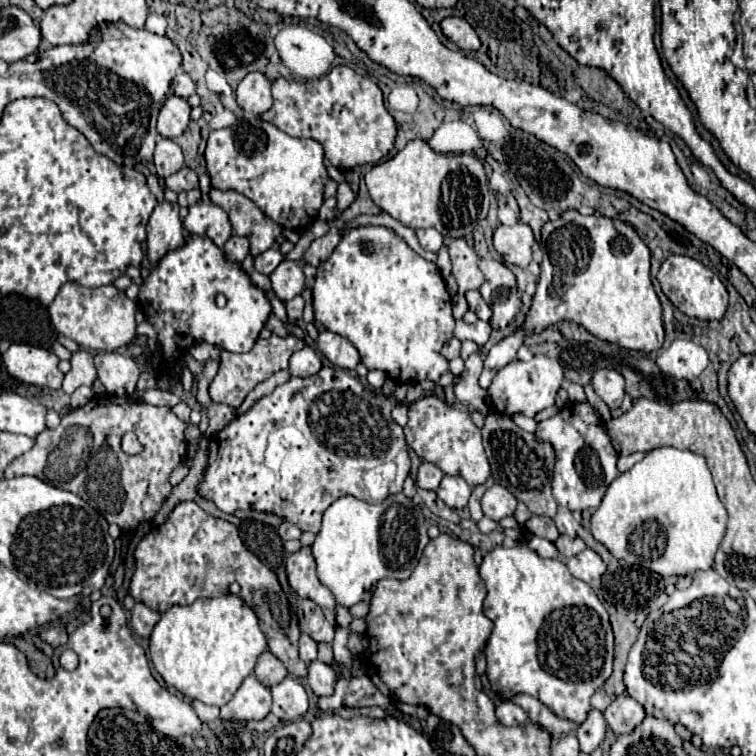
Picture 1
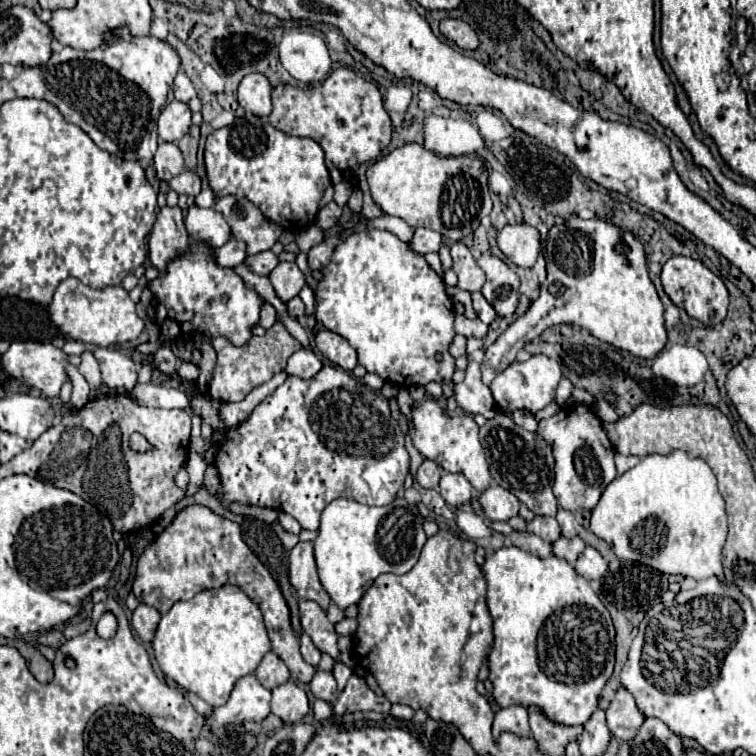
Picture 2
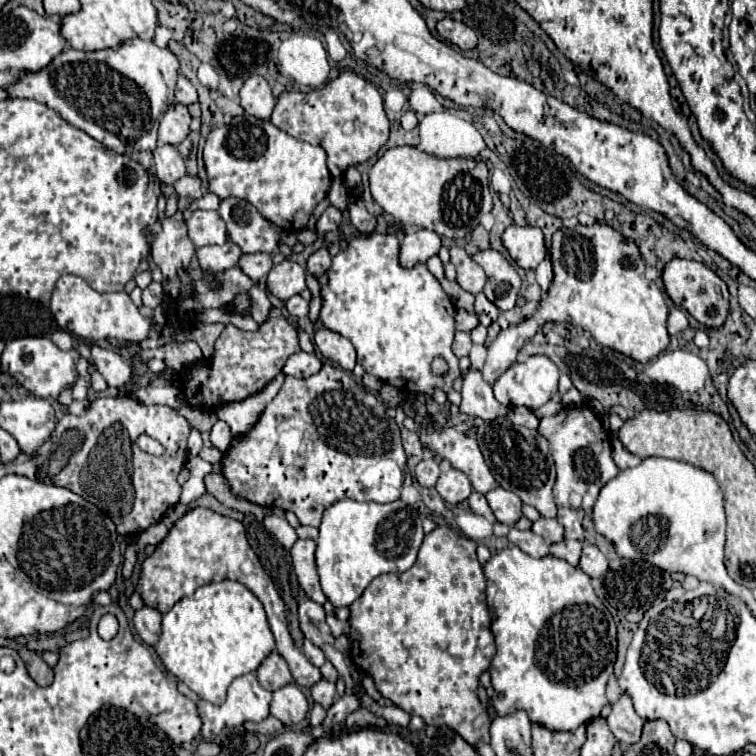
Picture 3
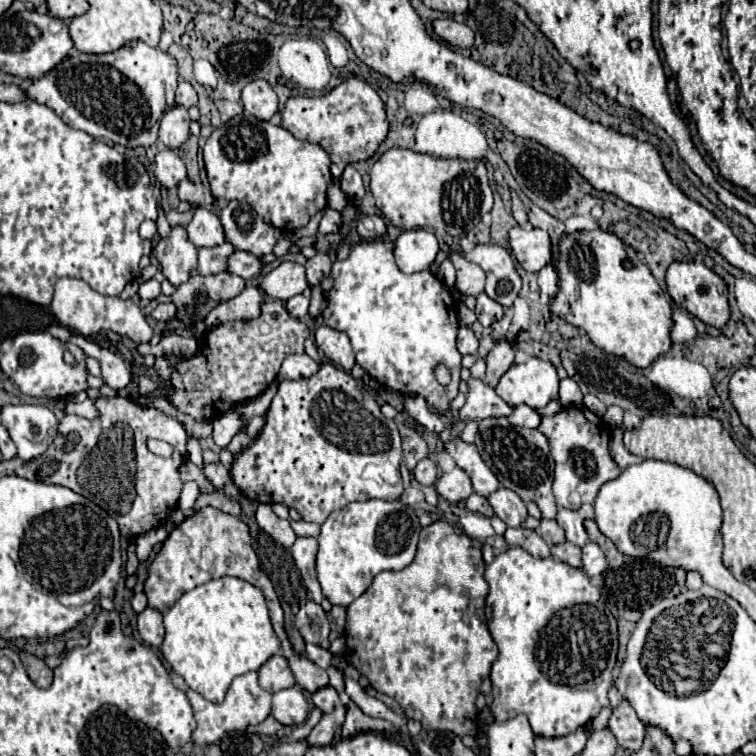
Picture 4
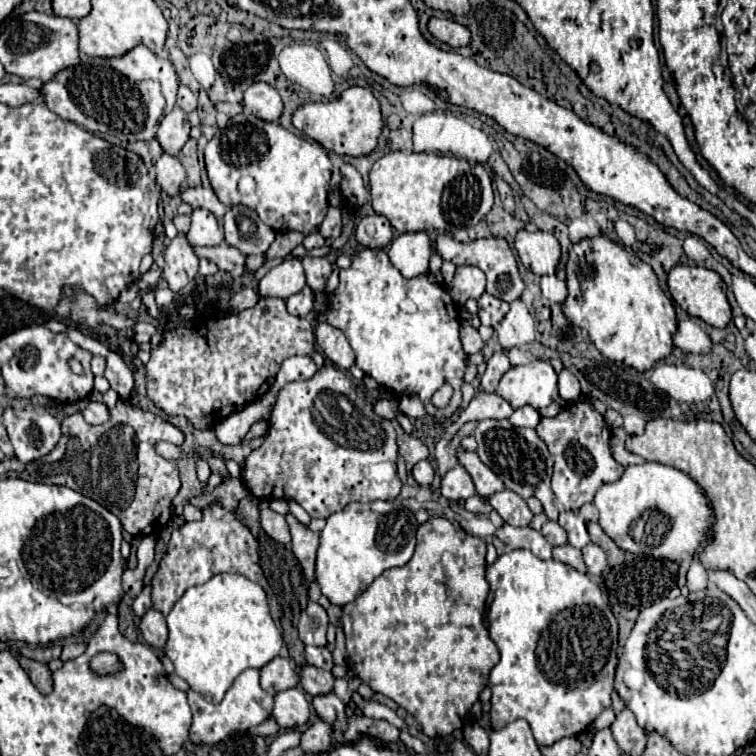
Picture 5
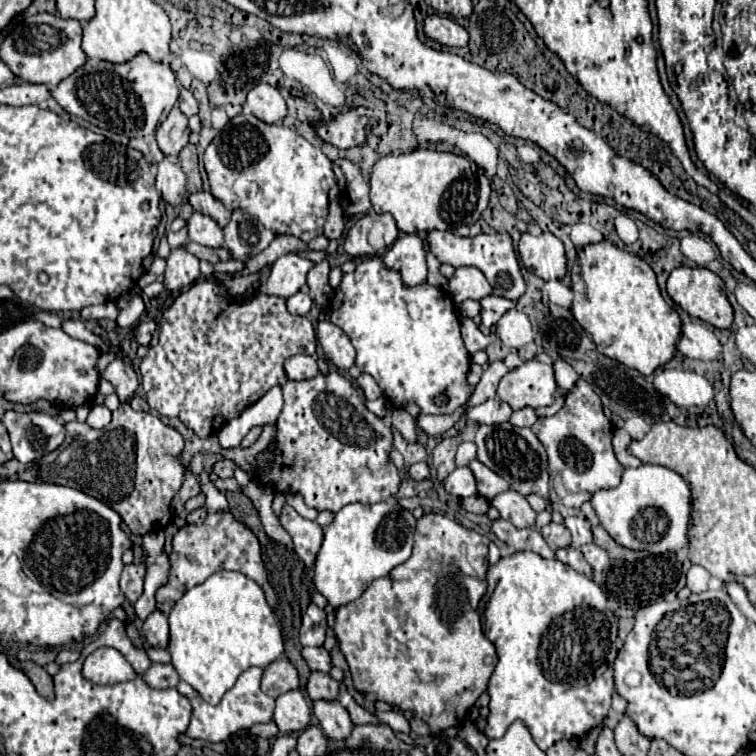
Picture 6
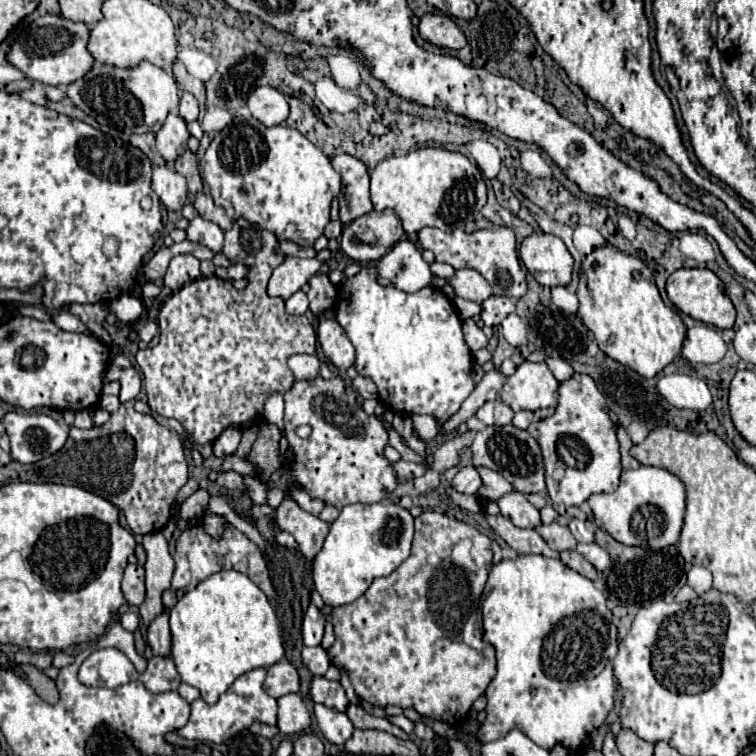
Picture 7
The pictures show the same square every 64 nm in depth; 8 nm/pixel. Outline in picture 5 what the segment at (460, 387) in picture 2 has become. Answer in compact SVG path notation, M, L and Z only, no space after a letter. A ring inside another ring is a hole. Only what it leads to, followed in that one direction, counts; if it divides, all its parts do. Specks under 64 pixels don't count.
M476 392L476 396L472 398L472 402L468 404L468 408L460 414L458 424L466 424L466 422L478 422L478 420L504 420L512 416L512 406L500 398L498 394L488 394L488 392Z

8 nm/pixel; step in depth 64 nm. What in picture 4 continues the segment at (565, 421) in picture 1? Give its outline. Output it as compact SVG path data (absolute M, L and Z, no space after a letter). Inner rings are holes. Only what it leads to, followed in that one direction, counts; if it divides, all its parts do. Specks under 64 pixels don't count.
M586 406L564 408L556 416L542 418L538 430L548 438L552 458L556 460L554 468L554 496L556 502L568 508L568 498L576 496L578 504L594 502L600 486L620 476L618 464L610 456L610 432L600 416L590 412Z

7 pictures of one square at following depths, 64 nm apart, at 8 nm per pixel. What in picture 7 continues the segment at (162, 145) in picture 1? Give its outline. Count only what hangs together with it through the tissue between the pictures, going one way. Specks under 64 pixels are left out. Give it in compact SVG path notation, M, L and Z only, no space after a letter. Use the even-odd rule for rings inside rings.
M168 166L154 168L152 176L152 188L158 194L160 202L168 208L178 212L186 200L188 200L188 190L186 190L186 178L180 176L176 170L170 170Z

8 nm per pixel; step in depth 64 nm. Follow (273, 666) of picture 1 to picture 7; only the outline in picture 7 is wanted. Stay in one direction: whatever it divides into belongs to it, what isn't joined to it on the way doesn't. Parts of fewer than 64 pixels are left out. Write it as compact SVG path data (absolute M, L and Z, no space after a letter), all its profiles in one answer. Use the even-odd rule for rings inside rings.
M282 658L274 666L270 666L266 682L264 682L264 690L272 698L280 698L280 696L298 692L300 690L300 678L298 678L296 668L286 658Z

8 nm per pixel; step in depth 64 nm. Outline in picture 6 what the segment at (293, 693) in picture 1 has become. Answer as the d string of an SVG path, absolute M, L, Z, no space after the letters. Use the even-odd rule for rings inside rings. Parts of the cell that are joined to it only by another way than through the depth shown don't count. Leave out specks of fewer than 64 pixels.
M292 690L276 698L274 722L282 734L304 730L310 724L310 708L300 690Z

